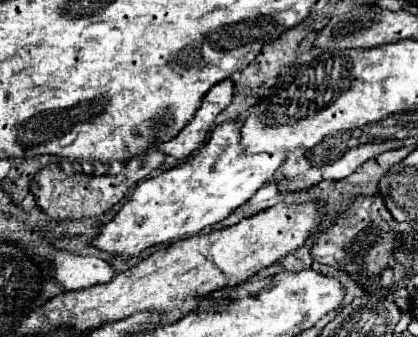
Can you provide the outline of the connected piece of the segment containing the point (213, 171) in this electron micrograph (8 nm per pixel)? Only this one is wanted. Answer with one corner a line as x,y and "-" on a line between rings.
226,121
212,131
208,143
204,143
194,157
156,177
140,181
116,217
94,237
92,245
112,253
118,261
126,261
148,247
198,235
204,227
226,219
236,207
248,201
274,177
282,161
284,155
244,153
238,121

